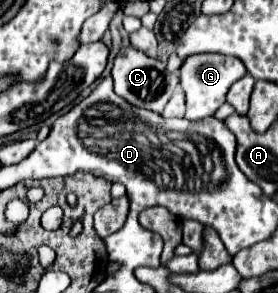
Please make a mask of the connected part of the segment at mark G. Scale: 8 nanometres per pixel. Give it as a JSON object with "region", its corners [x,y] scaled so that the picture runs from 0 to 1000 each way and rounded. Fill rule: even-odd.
{"region":[[[719,181],[683,188],[662,222],[647,229],[647,283],[669,317],[669,406],[705,413],[770,392],[770,379],[806,352],[806,324],[849,283],[885,256],[885,229],[856,195],[791,188],[791,181]]]}

